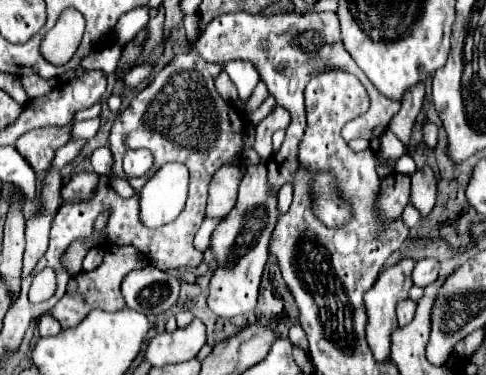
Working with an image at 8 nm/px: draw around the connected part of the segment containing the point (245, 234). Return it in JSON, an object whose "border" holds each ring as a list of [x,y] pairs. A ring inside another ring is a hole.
{"border":[[[265,164],[247,166],[243,180],[239,184],[239,196],[235,208],[223,218],[223,222],[215,228],[211,246],[217,260],[217,270],[209,284],[207,304],[221,318],[235,318],[255,310],[259,280],[269,256],[267,244],[269,236],[277,224],[277,196],[269,194],[265,182],[267,168]]]}

